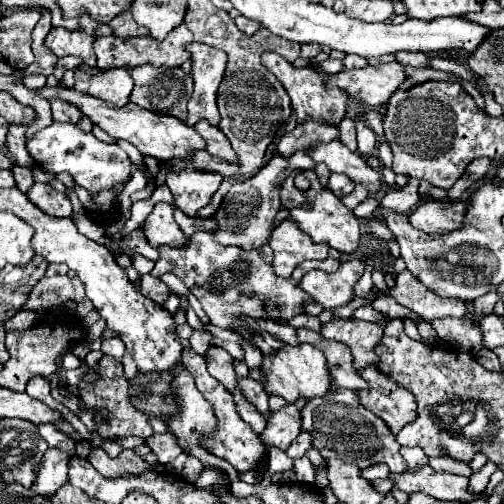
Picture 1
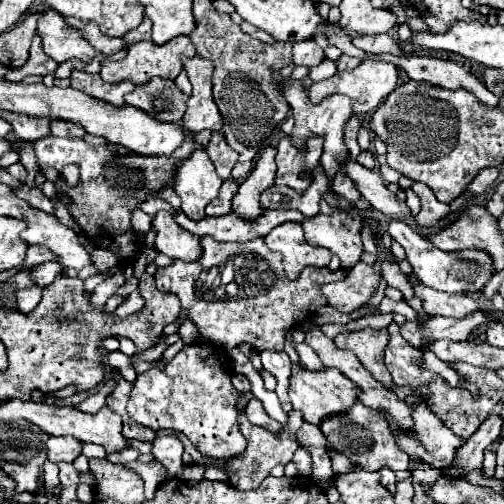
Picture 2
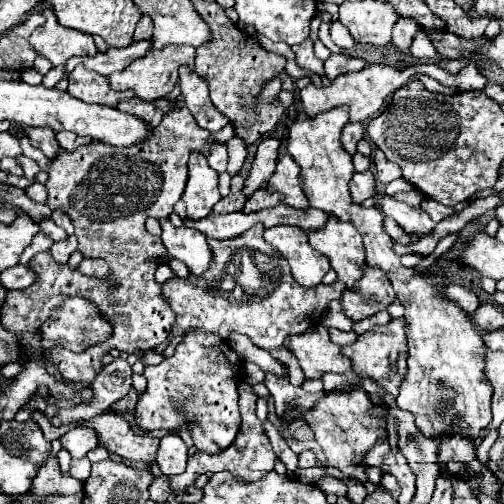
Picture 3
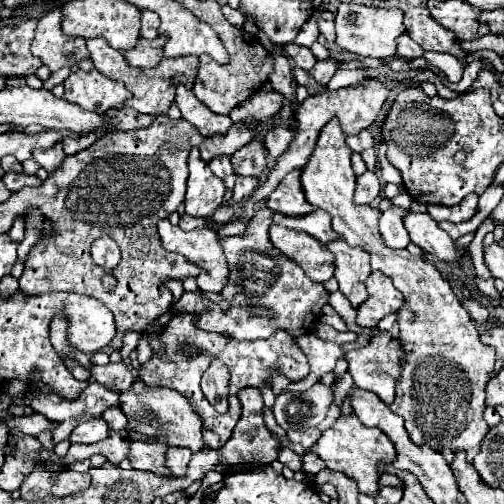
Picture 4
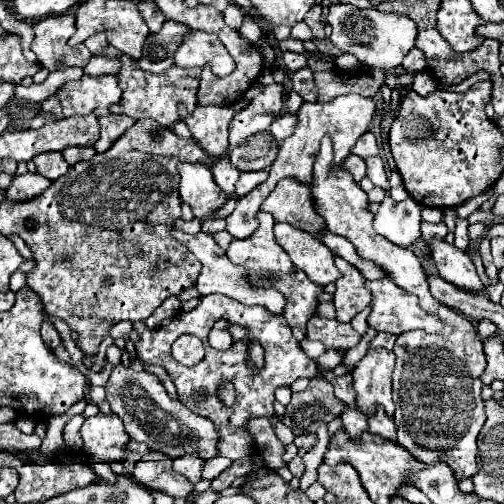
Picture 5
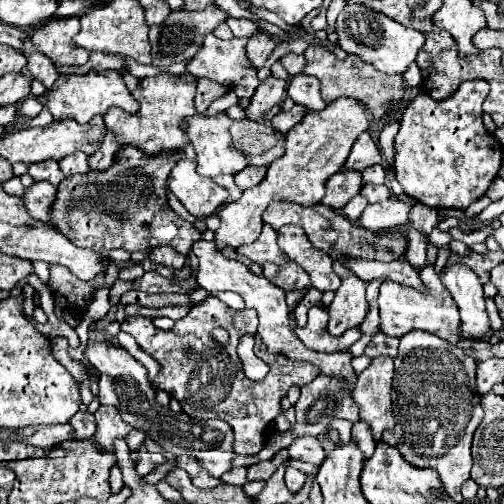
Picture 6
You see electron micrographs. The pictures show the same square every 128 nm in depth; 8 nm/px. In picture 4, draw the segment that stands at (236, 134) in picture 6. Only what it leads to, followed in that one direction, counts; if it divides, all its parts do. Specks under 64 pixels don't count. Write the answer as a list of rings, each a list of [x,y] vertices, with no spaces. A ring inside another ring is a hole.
[[[250,142],[230,156],[234,172],[242,176],[262,176],[268,166],[268,154],[264,152],[262,142]]]

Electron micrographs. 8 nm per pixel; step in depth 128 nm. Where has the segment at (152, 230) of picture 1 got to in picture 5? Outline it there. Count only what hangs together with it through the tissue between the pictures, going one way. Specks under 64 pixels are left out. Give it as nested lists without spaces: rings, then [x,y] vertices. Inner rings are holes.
[[[170,228],[170,236],[174,240],[178,240],[182,246],[186,246],[196,258],[198,262],[202,264],[202,272],[198,276],[198,282],[196,282],[196,288],[200,292],[200,296],[208,296],[208,294],[224,294],[224,296],[230,296],[246,306],[252,306],[252,304],[260,304],[264,308],[268,308],[270,312],[276,312],[280,314],[282,308],[284,308],[284,296],[280,292],[276,292],[274,288],[256,288],[256,286],[250,286],[246,282],[246,274],[244,274],[244,268],[232,264],[226,256],[226,252],[216,244],[214,236],[212,234],[204,234],[204,232],[198,232],[196,236],[190,236],[178,228]]]

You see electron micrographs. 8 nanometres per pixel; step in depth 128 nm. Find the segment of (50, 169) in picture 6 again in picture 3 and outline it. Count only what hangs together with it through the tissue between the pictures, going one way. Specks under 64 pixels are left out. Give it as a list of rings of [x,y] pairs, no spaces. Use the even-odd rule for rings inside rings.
[[[24,128],[24,132],[30,138],[34,148],[40,148],[48,158],[56,156],[56,148],[60,148],[60,146],[54,138],[52,128]]]

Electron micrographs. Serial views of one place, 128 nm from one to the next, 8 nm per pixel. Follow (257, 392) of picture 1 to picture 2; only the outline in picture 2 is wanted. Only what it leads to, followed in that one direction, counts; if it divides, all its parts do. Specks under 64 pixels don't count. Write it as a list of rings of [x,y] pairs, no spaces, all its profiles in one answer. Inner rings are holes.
[[[252,398],[252,404],[246,406],[246,416],[252,424],[256,426],[262,426],[262,428],[268,428],[270,432],[280,432],[280,422],[276,422],[274,418],[270,418],[262,406],[262,402],[258,398]]]

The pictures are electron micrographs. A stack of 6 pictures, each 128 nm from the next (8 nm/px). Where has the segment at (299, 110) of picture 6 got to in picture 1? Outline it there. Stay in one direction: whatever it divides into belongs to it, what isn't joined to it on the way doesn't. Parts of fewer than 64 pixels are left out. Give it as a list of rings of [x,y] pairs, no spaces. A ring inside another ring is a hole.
[[[298,151],[290,158],[282,158],[282,156],[274,156],[266,166],[260,168],[258,174],[254,174],[252,178],[244,180],[244,182],[236,182],[230,192],[224,196],[220,208],[216,210],[216,214],[212,216],[212,220],[218,224],[218,228],[212,232],[214,240],[218,244],[230,244],[230,246],[238,246],[246,252],[256,250],[260,246],[264,246],[268,242],[268,236],[274,230],[274,218],[280,212],[282,204],[280,204],[280,192],[282,192],[282,182],[296,170],[313,169],[315,163],[310,160],[308,162],[308,154],[304,151]]]

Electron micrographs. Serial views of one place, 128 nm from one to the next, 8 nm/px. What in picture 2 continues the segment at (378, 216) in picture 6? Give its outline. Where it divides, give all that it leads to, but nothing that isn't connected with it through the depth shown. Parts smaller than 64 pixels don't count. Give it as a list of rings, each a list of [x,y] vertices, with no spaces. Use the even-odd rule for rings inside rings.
[[[390,220],[388,234],[406,250],[406,260],[412,264],[412,274],[426,286],[450,294],[476,294],[480,292],[490,276],[494,274],[494,262],[492,256],[484,250],[468,248],[468,250],[456,250],[456,252],[444,252],[432,242],[428,242],[424,236],[420,236],[410,224],[402,220]]]

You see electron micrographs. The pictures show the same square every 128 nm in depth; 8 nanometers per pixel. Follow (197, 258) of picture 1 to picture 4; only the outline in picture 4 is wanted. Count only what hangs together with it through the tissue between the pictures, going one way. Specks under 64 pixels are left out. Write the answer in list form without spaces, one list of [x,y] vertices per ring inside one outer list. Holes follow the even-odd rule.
[[[264,206],[254,214],[244,234],[220,238],[220,246],[224,248],[230,268],[226,286],[220,292],[230,304],[228,310],[222,310],[218,302],[204,298],[202,292],[196,290],[196,292],[184,292],[170,310],[170,314],[172,316],[192,314],[194,324],[200,330],[230,334],[234,340],[270,338],[278,330],[286,330],[292,336],[302,336],[304,332],[310,332],[314,324],[320,320],[322,306],[328,302],[330,292],[322,284],[308,280],[308,276],[304,276],[304,272],[296,264],[292,264],[292,260],[288,260],[280,250],[272,246],[268,238],[270,224],[272,224],[272,210]],[[254,306],[268,308],[270,316],[256,316],[252,312]]]

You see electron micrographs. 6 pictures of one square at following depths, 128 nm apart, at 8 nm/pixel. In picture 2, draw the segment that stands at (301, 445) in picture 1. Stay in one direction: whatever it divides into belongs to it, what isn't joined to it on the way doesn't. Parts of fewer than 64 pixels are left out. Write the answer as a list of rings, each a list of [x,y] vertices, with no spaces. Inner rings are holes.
[[[306,422],[306,424],[300,428],[300,442],[308,444],[308,446],[326,448],[326,438],[322,436],[320,428],[318,428],[316,424],[310,424],[310,422]]]

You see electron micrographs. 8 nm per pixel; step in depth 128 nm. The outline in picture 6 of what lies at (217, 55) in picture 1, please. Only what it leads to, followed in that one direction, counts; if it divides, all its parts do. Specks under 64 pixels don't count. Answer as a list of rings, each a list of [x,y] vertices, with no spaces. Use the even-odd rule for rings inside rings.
[[[218,112],[212,116],[204,116],[204,114],[194,114],[188,124],[188,138],[196,150],[196,162],[198,162],[198,174],[200,176],[220,176],[220,174],[236,174],[240,170],[244,170],[248,164],[244,160],[244,156],[232,146],[232,136],[230,136],[230,126],[232,126],[232,118],[226,112]]]

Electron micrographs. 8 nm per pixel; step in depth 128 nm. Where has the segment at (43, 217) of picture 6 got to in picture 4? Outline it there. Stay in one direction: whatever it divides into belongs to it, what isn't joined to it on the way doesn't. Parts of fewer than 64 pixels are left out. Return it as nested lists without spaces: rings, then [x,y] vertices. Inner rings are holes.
[[[4,174],[4,184],[12,190],[12,192],[16,192],[16,190],[22,190],[24,186],[40,186],[42,184],[42,180],[38,178],[38,176],[28,176],[28,174]]]

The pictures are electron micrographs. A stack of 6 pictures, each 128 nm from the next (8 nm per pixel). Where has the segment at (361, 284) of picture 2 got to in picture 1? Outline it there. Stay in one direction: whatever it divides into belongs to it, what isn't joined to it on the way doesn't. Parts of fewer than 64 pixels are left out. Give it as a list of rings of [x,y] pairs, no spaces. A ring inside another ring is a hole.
[[[348,260],[340,264],[334,274],[324,270],[310,270],[300,280],[300,288],[318,302],[324,310],[332,310],[336,306],[346,306],[352,300],[354,284],[364,272],[362,260]]]

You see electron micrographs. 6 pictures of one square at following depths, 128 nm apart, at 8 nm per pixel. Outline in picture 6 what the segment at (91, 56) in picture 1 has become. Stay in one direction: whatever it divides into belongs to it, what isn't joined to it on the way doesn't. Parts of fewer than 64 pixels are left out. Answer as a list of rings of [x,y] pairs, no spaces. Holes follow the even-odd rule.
[[[52,18],[44,26],[32,32],[34,48],[46,54],[56,66],[84,66],[90,52],[74,44],[74,36],[80,32],[80,20],[72,18]]]

